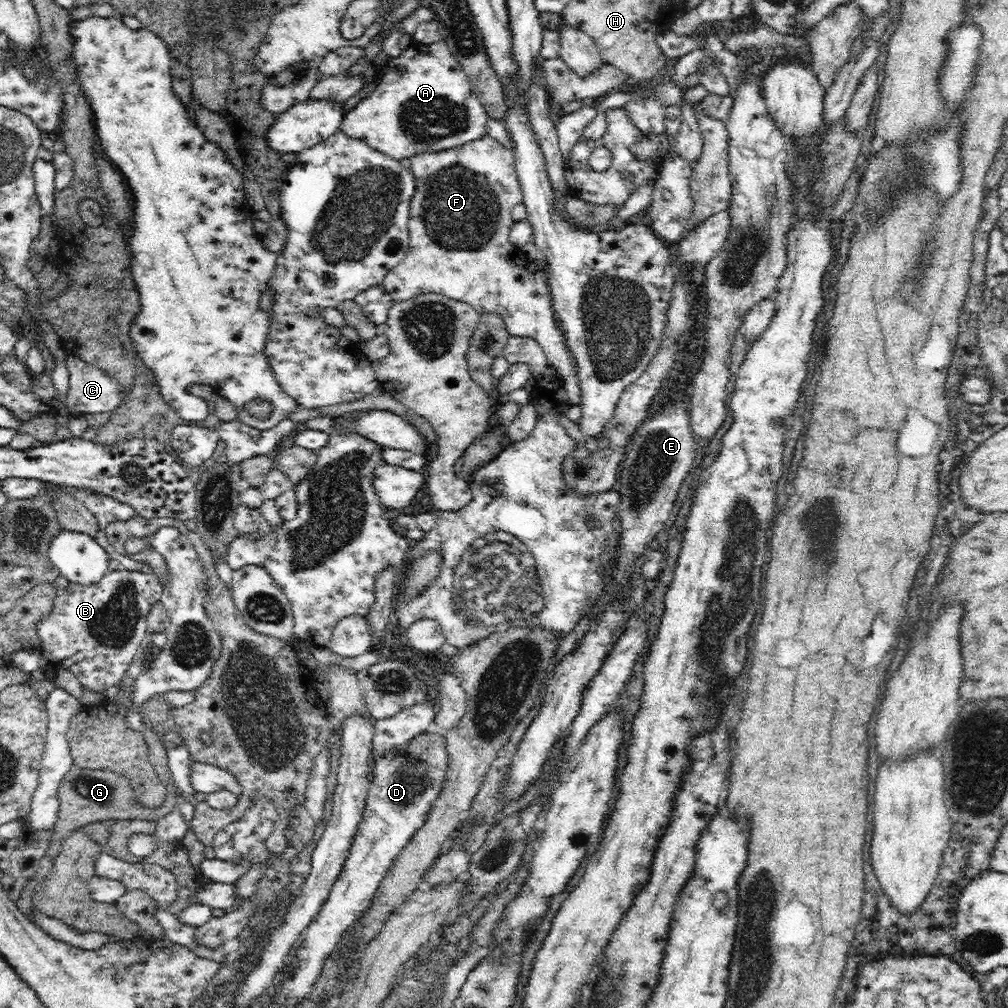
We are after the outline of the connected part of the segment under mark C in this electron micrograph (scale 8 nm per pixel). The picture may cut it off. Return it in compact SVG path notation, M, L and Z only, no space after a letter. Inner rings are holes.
M65 356L65 362L69 369L70 390L66 396L66 408L70 415L85 414L91 412L113 412L121 404L122 390L111 376L108 376L97 366L78 358L77 356Z

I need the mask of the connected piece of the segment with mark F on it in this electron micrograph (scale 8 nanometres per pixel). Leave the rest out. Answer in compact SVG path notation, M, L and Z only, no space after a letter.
M487 134L448 150L415 154L409 159L409 169L416 179L408 222L409 248L404 260L392 270L388 270L384 276L382 285L386 292L392 300L398 302L410 300L420 294L443 294L448 298L467 302L481 314L498 313L512 336L533 339L543 348L548 362L555 367L557 374L565 382L568 402L578 405L580 387L577 366L553 309L548 274L540 267L538 272L536 268L532 268L534 273L530 273L530 268L526 268L526 280L516 280L522 276L512 257L519 248L509 241L509 233L514 223L511 219L512 208L523 202L523 194L514 167L513 152Z

